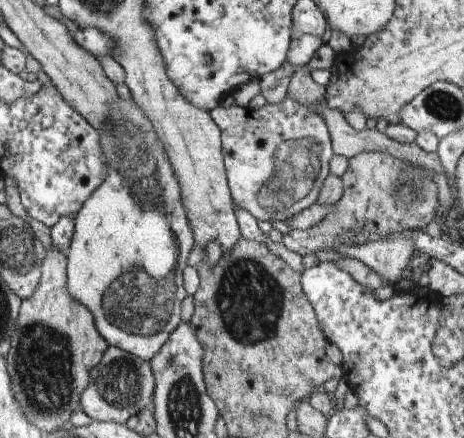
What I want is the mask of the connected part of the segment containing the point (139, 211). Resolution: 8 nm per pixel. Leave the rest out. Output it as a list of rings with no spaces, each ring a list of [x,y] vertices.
[[[118,97],[111,104],[103,132],[103,147],[106,147],[107,159],[110,159],[106,181],[87,198],[85,205],[73,218],[74,234],[66,251],[69,292],[95,314],[95,322],[99,322],[99,334],[103,334],[102,338],[109,346],[118,347],[150,362],[180,326],[181,302],[188,296],[183,288],[181,270],[185,268],[187,254],[194,248],[192,229],[185,216],[185,204],[181,204],[180,183],[177,182],[166,143],[135,98]]]

